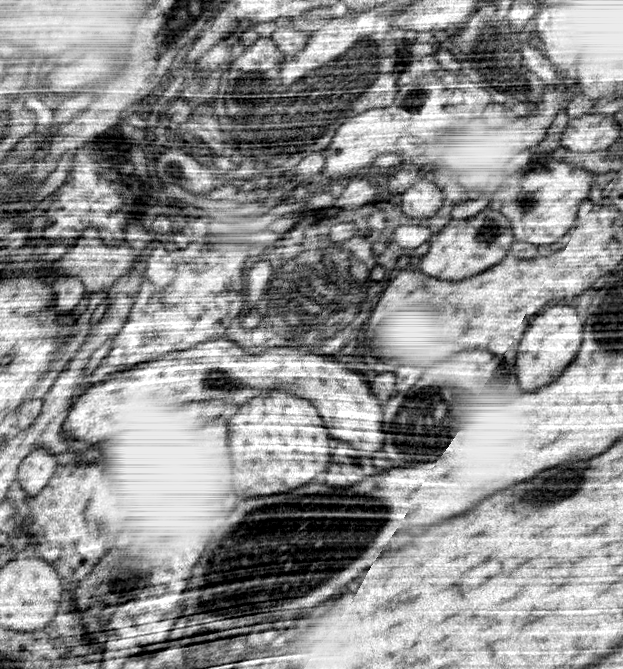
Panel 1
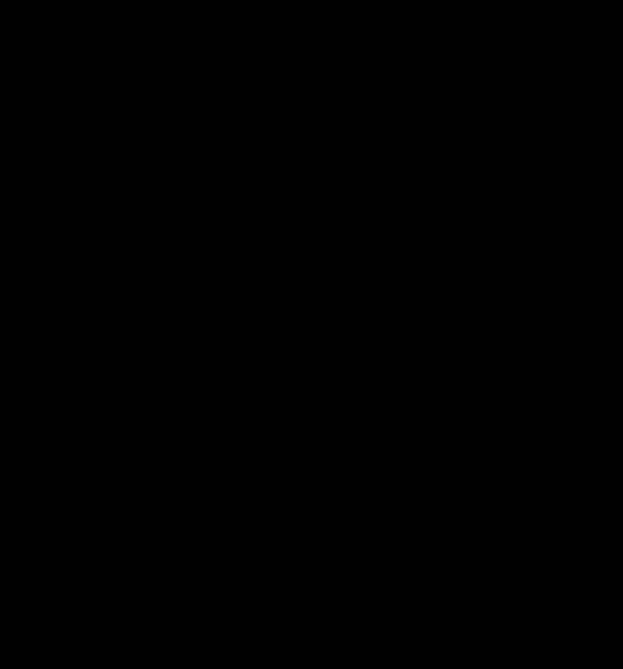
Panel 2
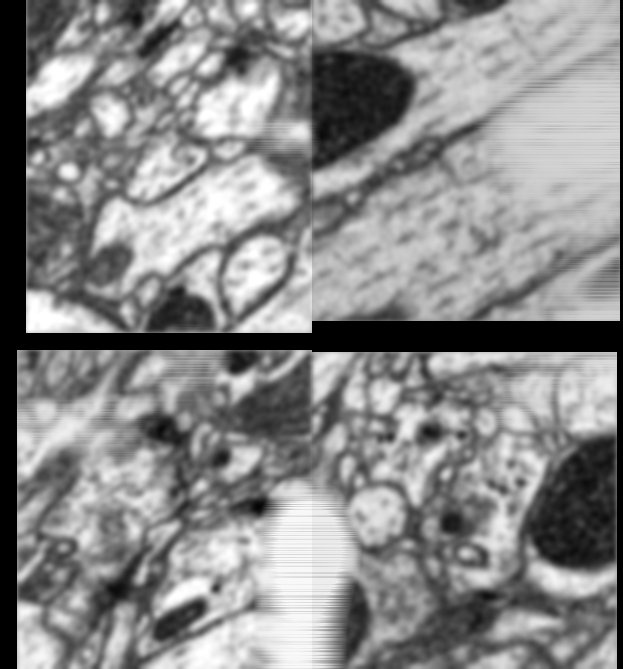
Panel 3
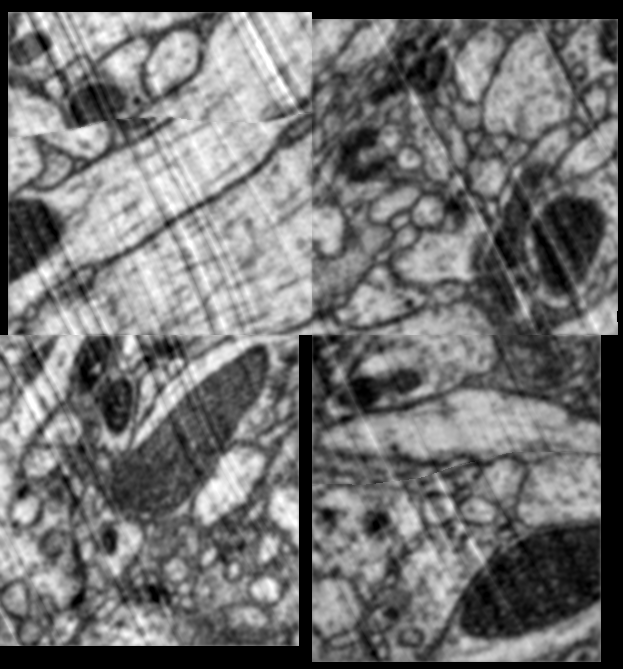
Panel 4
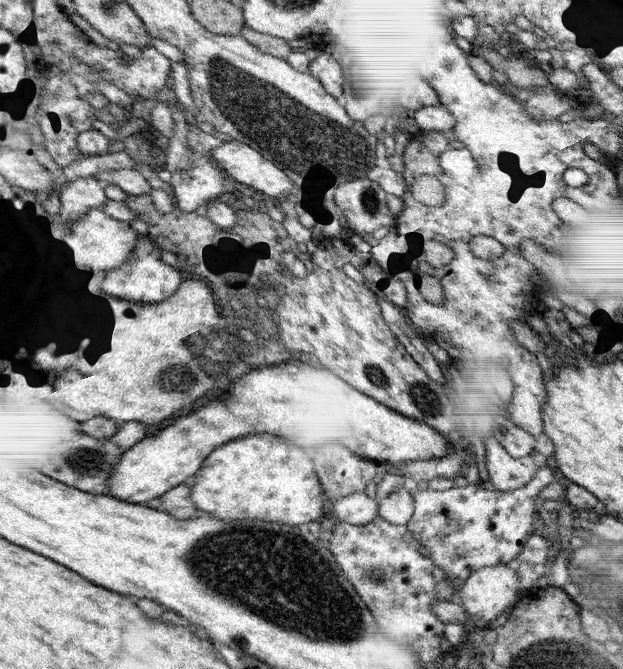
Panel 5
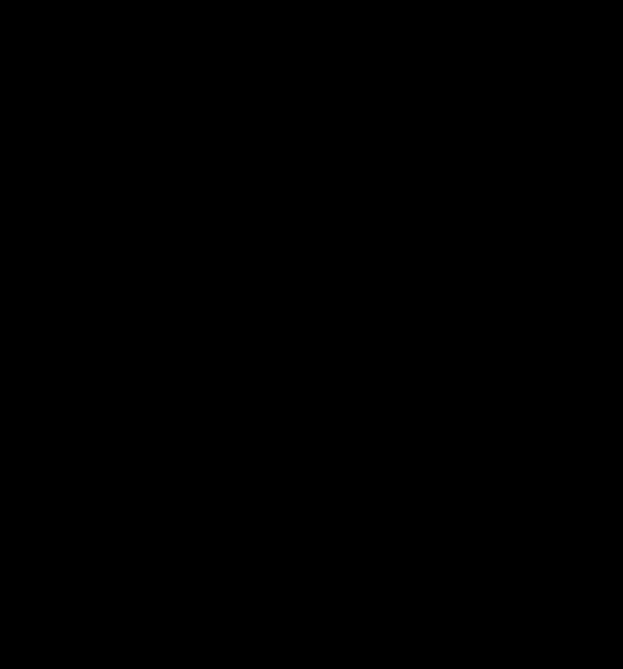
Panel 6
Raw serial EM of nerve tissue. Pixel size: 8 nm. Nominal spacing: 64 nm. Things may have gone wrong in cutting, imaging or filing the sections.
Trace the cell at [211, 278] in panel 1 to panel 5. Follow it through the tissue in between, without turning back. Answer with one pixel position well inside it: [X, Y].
[340, 324]

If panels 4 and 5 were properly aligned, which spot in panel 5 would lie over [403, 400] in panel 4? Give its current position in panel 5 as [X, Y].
[389, 398]

